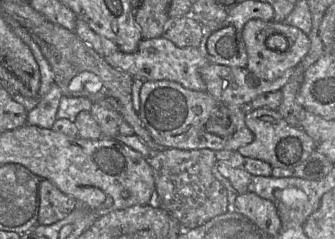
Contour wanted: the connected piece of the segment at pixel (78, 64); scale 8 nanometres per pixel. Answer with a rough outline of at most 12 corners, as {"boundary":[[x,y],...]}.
{"boundary":[[45,21],[28,31],[63,96],[117,111],[164,149],[133,108],[133,76],[75,32]]}

